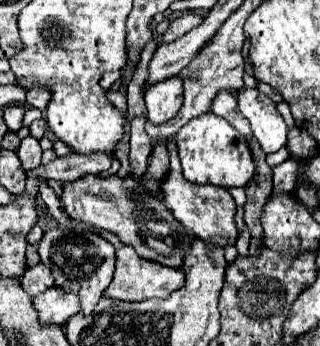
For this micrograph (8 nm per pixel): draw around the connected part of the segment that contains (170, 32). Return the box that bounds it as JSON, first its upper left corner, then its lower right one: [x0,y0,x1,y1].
[162,16,202,42]

